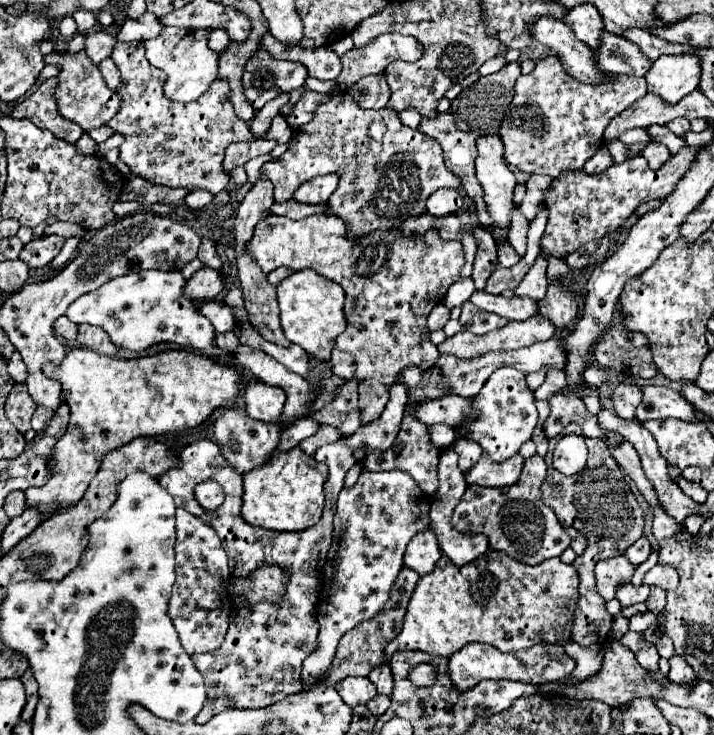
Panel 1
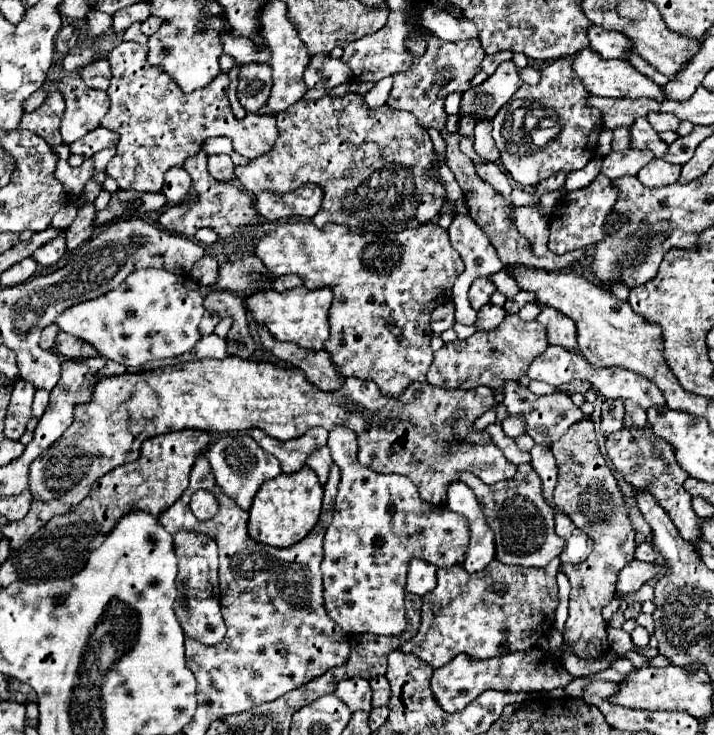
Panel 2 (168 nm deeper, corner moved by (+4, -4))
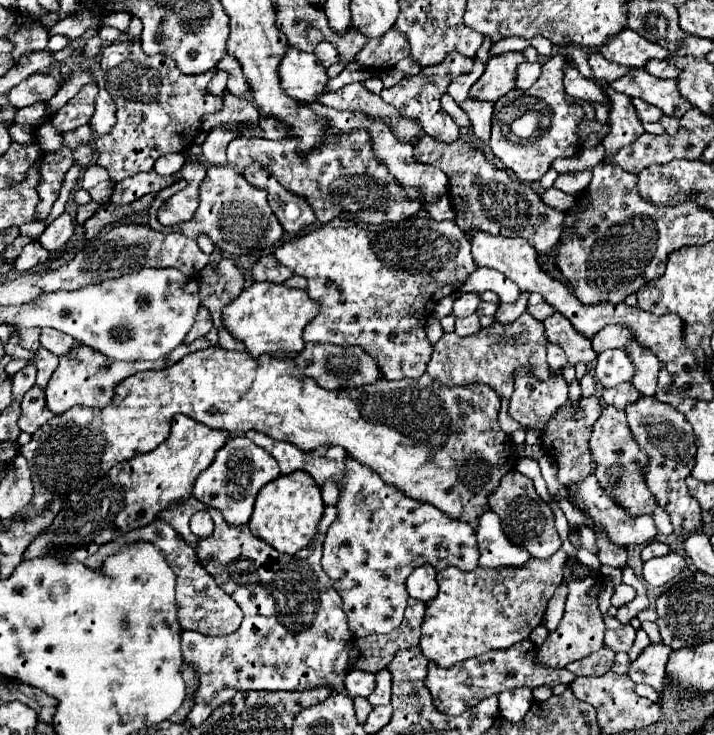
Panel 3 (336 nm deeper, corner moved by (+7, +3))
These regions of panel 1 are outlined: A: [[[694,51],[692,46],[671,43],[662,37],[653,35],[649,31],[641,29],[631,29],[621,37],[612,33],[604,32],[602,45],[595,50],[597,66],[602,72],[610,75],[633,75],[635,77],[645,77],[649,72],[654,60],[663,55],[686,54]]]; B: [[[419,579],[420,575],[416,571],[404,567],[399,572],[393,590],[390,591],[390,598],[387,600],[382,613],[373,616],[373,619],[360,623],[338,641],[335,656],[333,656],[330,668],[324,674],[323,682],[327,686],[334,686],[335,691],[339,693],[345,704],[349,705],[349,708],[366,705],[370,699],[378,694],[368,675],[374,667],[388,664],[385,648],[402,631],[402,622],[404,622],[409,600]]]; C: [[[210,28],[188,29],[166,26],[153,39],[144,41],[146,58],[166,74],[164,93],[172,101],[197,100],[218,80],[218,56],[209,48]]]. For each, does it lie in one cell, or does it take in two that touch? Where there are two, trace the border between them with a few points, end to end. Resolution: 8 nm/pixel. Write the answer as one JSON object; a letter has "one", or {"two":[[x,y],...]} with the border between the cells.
{"A":{"two":[[623,37],[632,41],[651,62]]},"B":{"two":[[367,677],[345,676],[333,685]]},"C":"one"}

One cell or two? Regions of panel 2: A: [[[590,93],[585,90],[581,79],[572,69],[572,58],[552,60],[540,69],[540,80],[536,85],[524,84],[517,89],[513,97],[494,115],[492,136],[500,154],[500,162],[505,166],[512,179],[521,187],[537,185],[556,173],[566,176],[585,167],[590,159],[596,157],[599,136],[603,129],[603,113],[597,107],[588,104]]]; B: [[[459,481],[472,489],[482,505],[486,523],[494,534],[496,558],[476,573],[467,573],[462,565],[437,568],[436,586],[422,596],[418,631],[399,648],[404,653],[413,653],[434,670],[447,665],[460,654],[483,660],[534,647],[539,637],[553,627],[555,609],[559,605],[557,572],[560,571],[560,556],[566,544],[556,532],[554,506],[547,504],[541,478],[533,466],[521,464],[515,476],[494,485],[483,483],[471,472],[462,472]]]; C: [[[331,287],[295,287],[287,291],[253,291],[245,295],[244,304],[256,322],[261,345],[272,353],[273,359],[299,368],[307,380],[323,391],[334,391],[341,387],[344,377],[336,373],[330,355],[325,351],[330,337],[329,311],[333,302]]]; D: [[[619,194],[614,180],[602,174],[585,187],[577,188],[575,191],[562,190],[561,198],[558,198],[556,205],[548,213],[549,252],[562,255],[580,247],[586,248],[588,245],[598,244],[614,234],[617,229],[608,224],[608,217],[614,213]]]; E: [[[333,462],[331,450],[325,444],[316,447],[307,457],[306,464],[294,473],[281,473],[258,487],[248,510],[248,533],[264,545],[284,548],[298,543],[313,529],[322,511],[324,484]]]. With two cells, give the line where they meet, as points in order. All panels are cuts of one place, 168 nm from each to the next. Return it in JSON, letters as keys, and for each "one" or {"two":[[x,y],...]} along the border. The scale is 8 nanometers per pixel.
{"A":"one","B":{"two":[[496,558],[506,564],[535,567],[544,566],[552,558],[559,558]]},"C":{"two":[[256,322],[261,322],[279,340],[296,342],[300,346],[313,350],[323,350]]},"D":"one","E":{"two":[[305,464],[315,474],[323,484]]}}

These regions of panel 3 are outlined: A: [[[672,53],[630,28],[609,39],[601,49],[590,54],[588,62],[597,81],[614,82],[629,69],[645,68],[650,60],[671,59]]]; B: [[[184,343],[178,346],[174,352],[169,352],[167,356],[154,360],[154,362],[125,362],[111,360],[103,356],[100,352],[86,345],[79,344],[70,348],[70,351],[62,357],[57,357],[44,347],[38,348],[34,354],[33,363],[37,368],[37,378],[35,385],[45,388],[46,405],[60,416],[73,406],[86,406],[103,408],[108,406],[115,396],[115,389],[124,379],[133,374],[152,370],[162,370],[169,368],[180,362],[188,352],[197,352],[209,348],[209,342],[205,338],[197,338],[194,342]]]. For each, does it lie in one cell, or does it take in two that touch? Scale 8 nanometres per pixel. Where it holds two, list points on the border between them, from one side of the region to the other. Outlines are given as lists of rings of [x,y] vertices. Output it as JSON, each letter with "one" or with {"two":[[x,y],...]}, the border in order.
{"A":{"two":[[598,50],[607,59],[626,65],[629,68]]},"B":{"two":[[59,357],[57,366],[45,387]]}}

